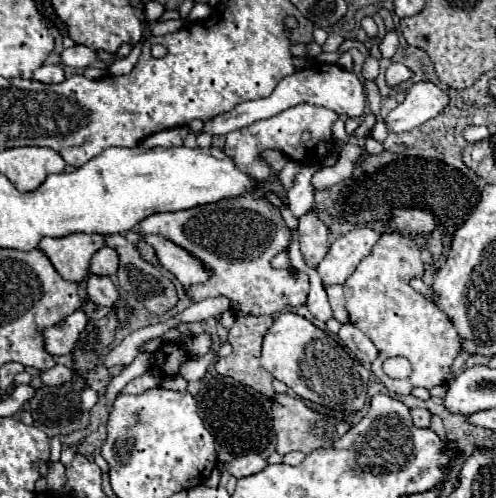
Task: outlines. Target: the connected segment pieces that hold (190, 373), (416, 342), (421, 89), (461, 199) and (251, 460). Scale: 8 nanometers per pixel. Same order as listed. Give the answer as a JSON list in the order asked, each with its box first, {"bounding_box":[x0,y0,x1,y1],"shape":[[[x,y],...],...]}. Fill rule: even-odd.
[{"bounding_box":[180,353,212,381],"shape":[[[212,353],[210,355],[204,355],[200,359],[188,359],[180,367],[180,377],[184,377],[186,381],[200,381],[206,375],[206,371],[208,371],[210,359],[212,359]]]},{"bounding_box":[344,233,460,395],"shape":[[[386,233],[344,283],[350,323],[358,327],[366,337],[370,337],[378,347],[378,357],[372,363],[372,373],[386,385],[390,393],[398,395],[410,395],[414,387],[432,389],[436,385],[444,385],[452,361],[460,353],[460,337],[450,319],[434,303],[430,303],[424,295],[416,293],[408,285],[412,277],[422,277],[422,273],[424,263],[420,259],[420,247],[416,241],[406,235]],[[396,355],[402,355],[412,363],[410,381],[390,379],[382,371],[382,363]]]},{"bounding_box":[384,81,448,133],"shape":[[[420,81],[412,85],[406,99],[386,115],[384,123],[390,133],[410,131],[424,121],[436,117],[448,103],[448,95],[432,85],[430,81]]]},{"bounding_box":[310,157,480,235],"shape":[[[400,157],[394,163],[388,163],[386,167],[380,167],[374,171],[374,175],[366,173],[360,177],[354,175],[350,179],[344,179],[332,187],[326,187],[322,191],[314,193],[314,205],[310,213],[320,217],[326,225],[326,221],[332,217],[336,223],[350,223],[350,225],[366,225],[372,221],[382,221],[390,217],[392,209],[398,207],[418,207],[428,209],[438,219],[440,227],[452,235],[472,213],[474,205],[480,201],[480,189],[478,185],[456,171],[454,167],[446,165],[444,161],[428,161],[420,157],[404,159]]]},{"bounding_box":[218,453,268,479],"shape":[[[248,453],[248,455],[242,455],[242,457],[234,457],[234,461],[220,463],[218,469],[228,471],[236,479],[240,479],[240,477],[248,477],[248,475],[254,475],[254,473],[262,471],[266,465],[268,465],[266,459],[258,457],[256,453]]]}]

